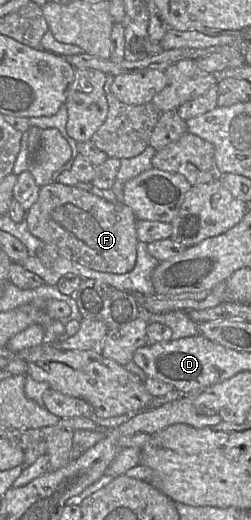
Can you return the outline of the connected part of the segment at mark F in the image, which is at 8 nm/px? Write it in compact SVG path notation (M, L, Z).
M52 182L39 189L37 201L25 212L29 232L52 245L59 256L98 272L130 272L137 258L138 243L134 212L123 202L111 202L82 190Z

